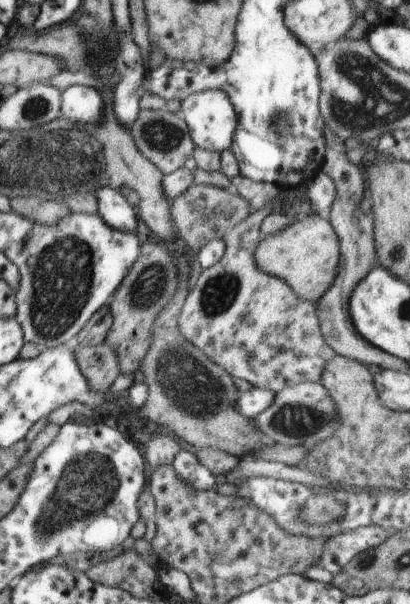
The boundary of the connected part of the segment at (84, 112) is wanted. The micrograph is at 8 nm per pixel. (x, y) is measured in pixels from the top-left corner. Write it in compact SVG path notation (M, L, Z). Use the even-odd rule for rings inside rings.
M72 85L62 90L61 117L75 124L99 124L103 122L105 102L94 88Z

